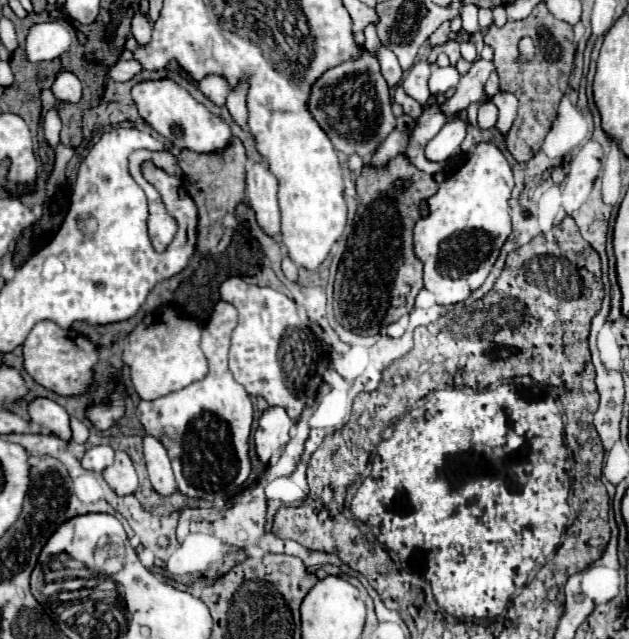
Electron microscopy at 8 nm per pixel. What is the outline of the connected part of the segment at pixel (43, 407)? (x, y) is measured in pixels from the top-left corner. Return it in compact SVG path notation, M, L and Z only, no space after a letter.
M34 398L28 404L28 414L30 420L38 426L44 426L48 430L52 430L58 438L62 440L70 440L70 422L68 422L68 412L56 404L50 398Z

